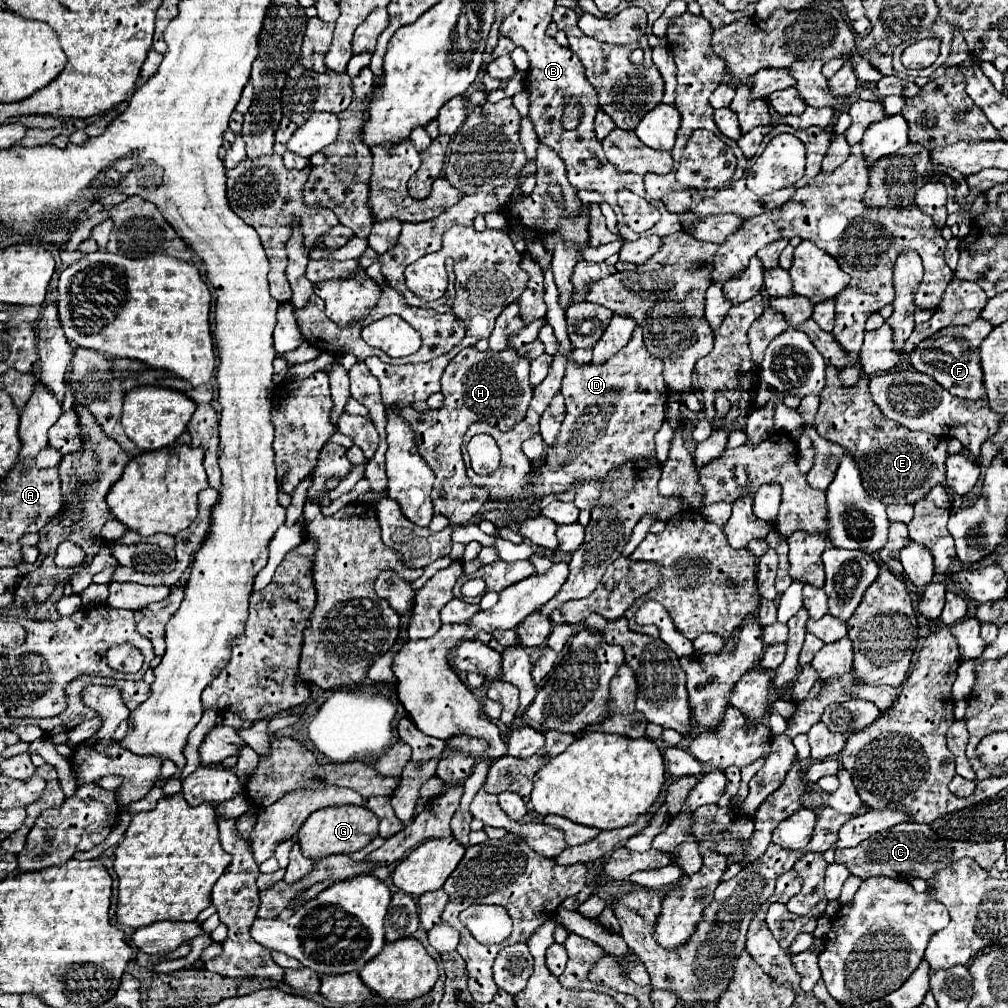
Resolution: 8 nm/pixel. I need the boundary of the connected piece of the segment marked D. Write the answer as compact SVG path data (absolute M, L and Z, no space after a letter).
M635 327L631 341L603 365L575 367L569 357L567 371L561 383L565 397L565 421L555 447L547 449L545 465L531 479L533 509L537 501L549 493L565 491L575 479L583 479L583 487L575 497L579 509L593 511L601 497L601 481L623 461L641 459L651 461L655 455L653 437L665 421L663 407L667 403L667 387L663 383L663 363L649 355L643 345L641 327Z

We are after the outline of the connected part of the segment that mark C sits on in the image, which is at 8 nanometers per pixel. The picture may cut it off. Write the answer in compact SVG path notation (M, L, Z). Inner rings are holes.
M901 823L893 829L885 829L885 833L875 833L869 837L869 841L861 841L861 845L851 849L837 849L835 851L835 863L841 863L849 869L851 875L859 879L867 879L873 875L883 875L899 881L911 881L915 877L929 879L933 873L941 871L943 867L949 867L953 861L959 861L961 857L975 859L985 871L993 867L993 863L1005 853L1005 841L991 840L987 843L975 843L975 841L955 841L937 837L937 833L929 825L917 825L917 823Z

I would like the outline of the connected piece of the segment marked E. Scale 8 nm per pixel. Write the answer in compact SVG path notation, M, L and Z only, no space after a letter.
M827 365L827 385L821 391L821 407L817 411L815 417L815 429L821 437L835 441L839 445L843 445L849 453L855 455L855 459L859 461L861 467L861 477L863 477L863 485L865 489L869 489L869 493L877 499L881 499L885 505L889 503L915 503L919 501L933 485L945 485L945 459L947 459L947 439L945 437L937 437L937 435L929 435L929 433L919 433L919 431L909 431L893 421L889 421L873 403L869 387L867 387L867 379L859 377L859 381L845 389L841 385L841 377L839 377L839 369L833 365Z

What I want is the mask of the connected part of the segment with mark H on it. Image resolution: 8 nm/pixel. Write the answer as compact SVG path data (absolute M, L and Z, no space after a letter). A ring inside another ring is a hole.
M465 347L459 351L447 369L443 371L443 407L417 413L411 407L401 407L399 415L409 423L415 433L415 445L419 447L421 457L435 473L433 485L433 505L435 513L449 519L449 527L461 527L473 521L481 511L481 505L487 501L487 491L475 487L465 473L461 457L461 435L475 421L487 421L497 425L501 431L513 429L527 411L527 405L533 395L529 385L529 361L519 357L515 349L505 351L477 351L475 347Z

